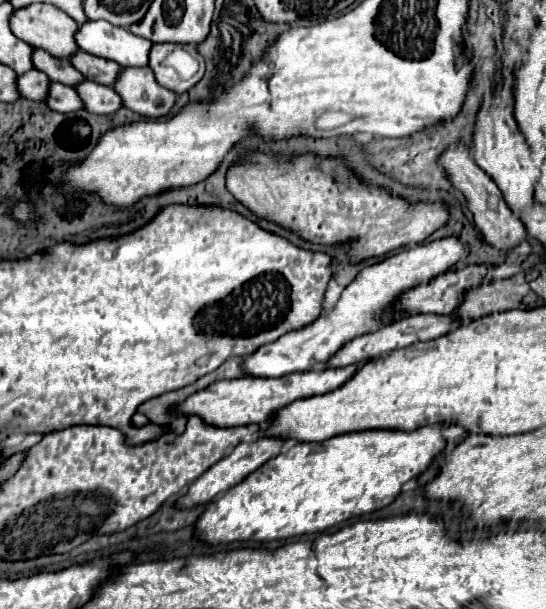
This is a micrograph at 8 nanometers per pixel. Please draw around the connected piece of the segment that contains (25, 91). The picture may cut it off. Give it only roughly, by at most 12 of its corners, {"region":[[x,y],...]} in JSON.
{"region":[[39,70],[17,76],[21,98],[45,100],[49,78]]}

